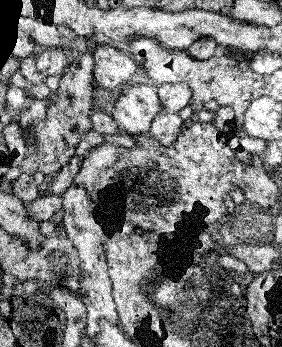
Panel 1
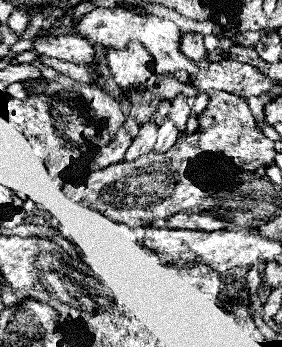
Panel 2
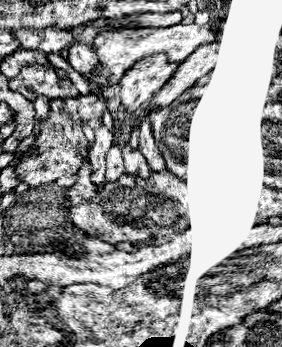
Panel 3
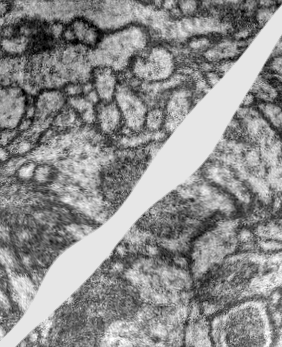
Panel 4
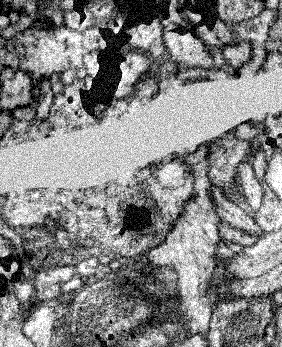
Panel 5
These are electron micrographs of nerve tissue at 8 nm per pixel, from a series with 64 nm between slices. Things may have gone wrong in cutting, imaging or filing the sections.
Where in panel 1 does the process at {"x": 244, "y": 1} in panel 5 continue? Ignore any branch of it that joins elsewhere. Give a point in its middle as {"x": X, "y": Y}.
{"x": 46, "y": 35}

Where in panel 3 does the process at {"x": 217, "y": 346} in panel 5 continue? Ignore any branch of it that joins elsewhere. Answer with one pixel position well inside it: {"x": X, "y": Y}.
{"x": 262, "y": 345}

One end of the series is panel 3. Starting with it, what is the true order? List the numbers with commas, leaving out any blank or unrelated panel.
3, 2, 4, 1, 5

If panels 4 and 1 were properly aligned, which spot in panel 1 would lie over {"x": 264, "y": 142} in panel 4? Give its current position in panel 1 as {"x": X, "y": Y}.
{"x": 40, "y": 131}

